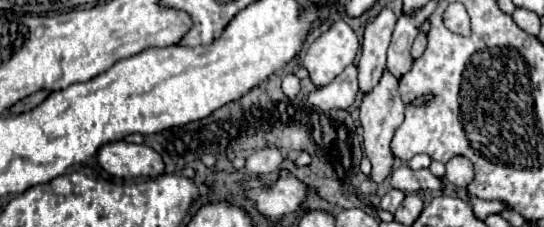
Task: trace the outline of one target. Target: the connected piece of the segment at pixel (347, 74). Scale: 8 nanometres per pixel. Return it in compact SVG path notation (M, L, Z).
M350 65L346 67L330 85L316 89L314 93L310 93L308 103L330 111L330 109L350 109L352 103L356 101L360 87L358 87L358 67Z

